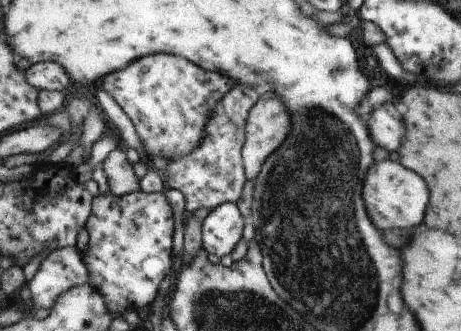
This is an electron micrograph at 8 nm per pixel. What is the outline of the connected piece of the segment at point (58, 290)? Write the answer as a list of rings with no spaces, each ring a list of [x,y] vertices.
[[[76,246],[61,248],[42,261],[31,279],[28,285],[30,307],[50,310],[64,293],[89,281],[89,268],[84,262],[82,251]]]

